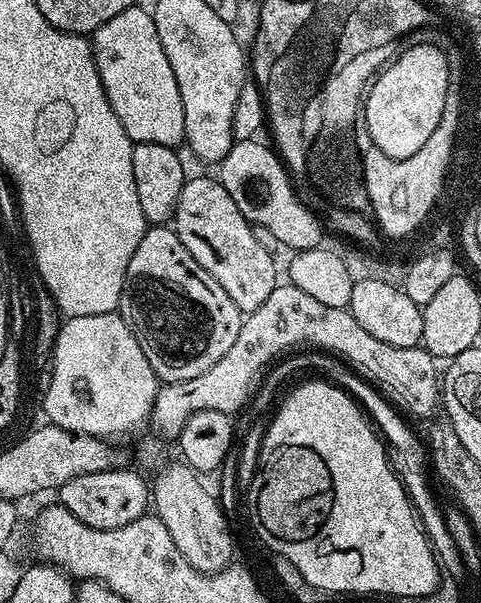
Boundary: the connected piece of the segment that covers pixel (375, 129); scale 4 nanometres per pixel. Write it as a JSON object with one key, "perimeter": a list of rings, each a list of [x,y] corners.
{"perimeter":[[[430,42],[418,44],[393,57],[368,92],[366,124],[371,145],[391,158],[414,156],[414,152],[430,140],[430,132],[438,128],[438,120],[442,120],[447,84],[447,58]]]}

